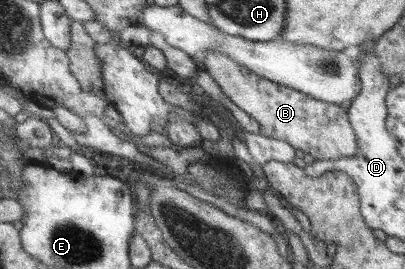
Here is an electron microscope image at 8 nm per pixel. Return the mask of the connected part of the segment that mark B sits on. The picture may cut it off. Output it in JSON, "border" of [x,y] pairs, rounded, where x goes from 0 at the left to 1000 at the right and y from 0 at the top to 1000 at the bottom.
{"border":[[[501,197],[501,257],[538,309],[548,342],[625,435],[644,472],[642,494],[679,513],[765,569],[780,595],[852,595],[889,561],[881,494],[859,439],[859,420],[837,390],[788,375],[763,349],[689,316],[664,290],[644,286],[600,242],[565,219],[551,197]]]}

